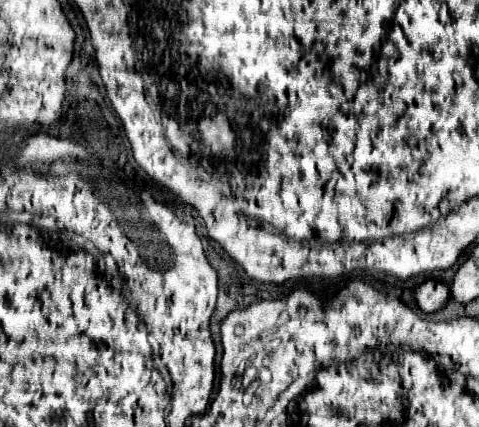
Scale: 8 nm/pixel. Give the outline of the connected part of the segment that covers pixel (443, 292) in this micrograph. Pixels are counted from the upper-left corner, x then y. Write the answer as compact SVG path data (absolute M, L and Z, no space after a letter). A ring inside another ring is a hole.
M425 281L415 289L415 301L421 311L433 313L449 303L449 285L443 281Z

